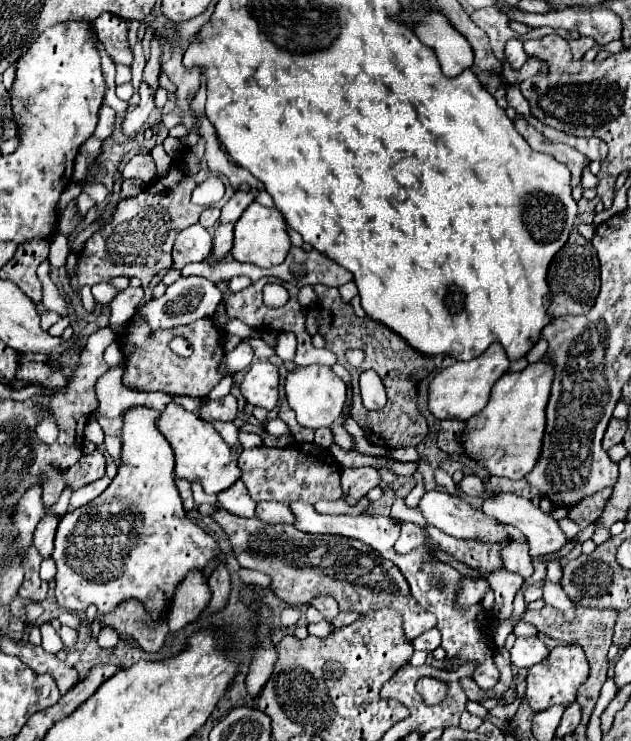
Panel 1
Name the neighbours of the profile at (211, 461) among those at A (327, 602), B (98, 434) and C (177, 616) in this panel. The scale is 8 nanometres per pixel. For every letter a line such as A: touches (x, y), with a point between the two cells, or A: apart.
A: apart
B: apart
C: apart

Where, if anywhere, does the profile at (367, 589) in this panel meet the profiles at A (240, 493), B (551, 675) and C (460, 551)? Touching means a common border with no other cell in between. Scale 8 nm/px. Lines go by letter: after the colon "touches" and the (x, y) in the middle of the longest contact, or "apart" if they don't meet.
A: touches (234, 513)
B: apart
C: apart

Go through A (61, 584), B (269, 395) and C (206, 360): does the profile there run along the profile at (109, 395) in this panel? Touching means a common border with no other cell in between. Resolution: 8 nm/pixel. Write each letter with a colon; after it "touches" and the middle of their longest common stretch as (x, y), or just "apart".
A: touches (139, 406)
B: apart
C: touches (141, 389)

